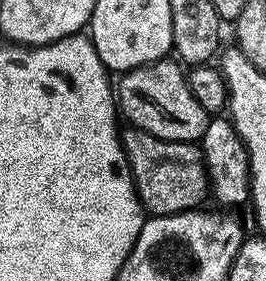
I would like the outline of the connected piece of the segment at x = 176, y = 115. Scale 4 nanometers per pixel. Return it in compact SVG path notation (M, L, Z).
M167 57L125 72L119 78L122 80L116 83L116 103L125 122L161 139L197 144L210 124L211 116L207 115L200 101L192 97L187 72L181 69L173 58Z

